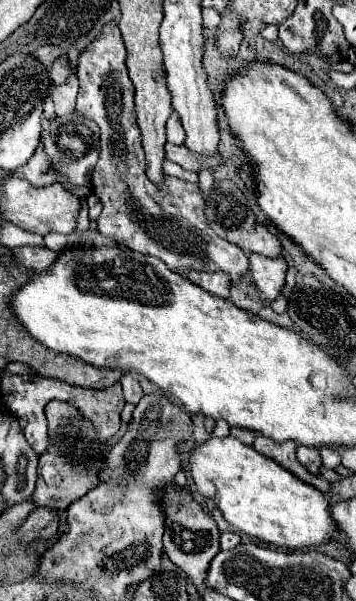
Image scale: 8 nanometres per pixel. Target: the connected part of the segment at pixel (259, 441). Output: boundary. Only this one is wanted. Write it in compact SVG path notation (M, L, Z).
M259 434L259 436L255 438L255 442L253 442L253 448L255 448L259 454L275 460L277 464L281 464L283 468L287 468L289 472L293 472L293 474L295 474L297 478L301 478L303 482L313 484L315 488L319 488L321 492L325 492L325 494L331 496L329 482L327 482L323 476L317 476L317 474L307 472L307 470L299 464L299 460L297 460L297 456L295 456L295 448L297 448L295 442L281 442L281 444L277 444L277 442L273 442L271 438L265 438L265 436Z

